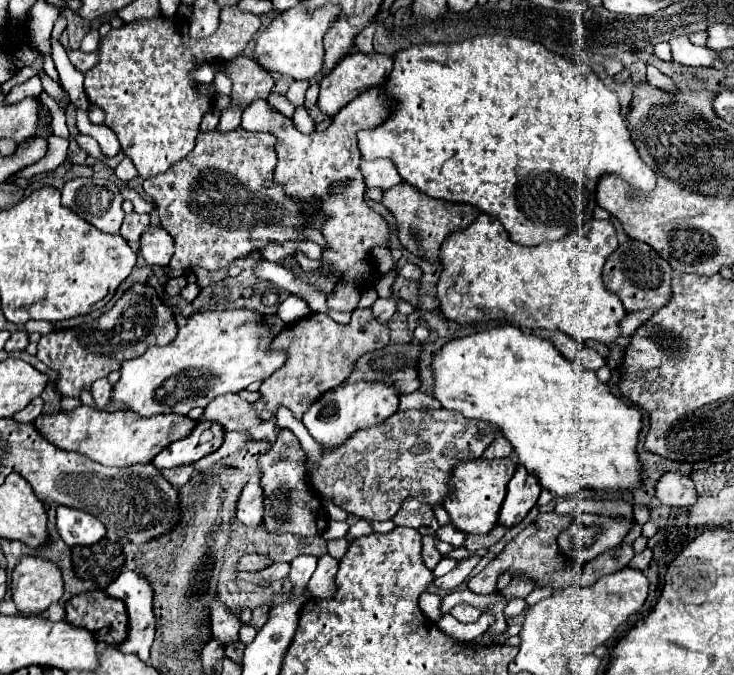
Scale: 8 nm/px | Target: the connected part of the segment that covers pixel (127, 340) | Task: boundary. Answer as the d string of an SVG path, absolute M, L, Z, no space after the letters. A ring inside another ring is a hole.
M134 284L128 288L122 298L100 318L80 324L78 328L56 330L44 334L38 342L38 358L60 374L58 390L66 396L78 398L82 388L90 388L94 380L108 376L112 370L120 368L122 360L140 356L148 346L166 346L178 334L178 324L174 320L172 308L168 308L158 296L156 290L148 284Z

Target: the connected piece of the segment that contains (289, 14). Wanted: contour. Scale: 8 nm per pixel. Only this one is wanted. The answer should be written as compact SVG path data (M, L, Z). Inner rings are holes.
M296 4L294 8L282 12L278 18L274 18L262 32L256 36L254 46L254 60L268 72L280 72L284 76L290 76L294 80L310 80L322 70L322 52L324 44L322 38L330 24L338 16L338 6L326 4L320 6L314 14L308 14L302 4Z

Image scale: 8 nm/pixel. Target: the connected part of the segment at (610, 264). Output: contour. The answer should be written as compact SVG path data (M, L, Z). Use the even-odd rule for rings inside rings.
M628 240L620 244L620 248L616 248L616 252L610 254L602 270L602 280L606 288L622 300L626 312L644 310L644 308L660 310L670 300L672 294L670 276L672 276L670 264L664 258L660 258L652 246L640 240Z

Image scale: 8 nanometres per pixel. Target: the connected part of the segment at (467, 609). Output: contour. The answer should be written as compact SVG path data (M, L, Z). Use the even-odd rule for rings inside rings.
M458 604L458 606L454 606L454 608L450 610L450 614L452 614L456 620L460 620L460 622L474 622L474 620L480 618L482 612L480 612L478 608L470 606L470 604Z

